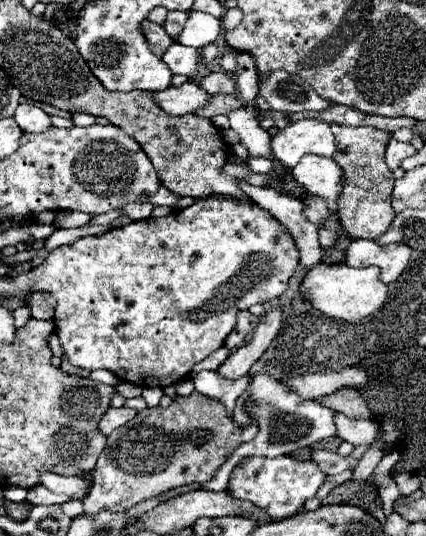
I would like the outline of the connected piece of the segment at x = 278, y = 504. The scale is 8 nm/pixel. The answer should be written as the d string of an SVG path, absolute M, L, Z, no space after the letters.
M250 456L234 468L230 476L228 492L234 498L254 502L256 506L266 510L272 518L282 520L300 512L304 502L316 496L322 482L324 482L324 472L310 460L296 460L292 456L276 456L276 458Z

